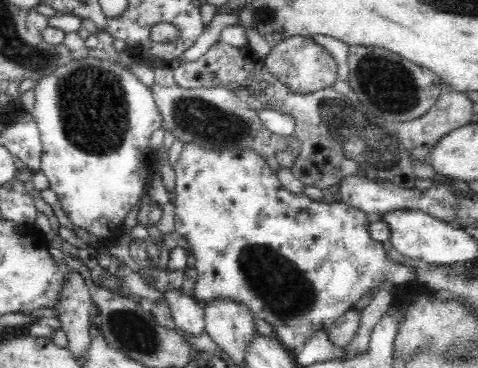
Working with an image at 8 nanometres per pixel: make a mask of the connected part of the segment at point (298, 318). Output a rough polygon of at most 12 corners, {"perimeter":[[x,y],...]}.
{"perimeter":[[186,143],[174,227],[197,301],[298,350],[383,281],[366,214]]}

